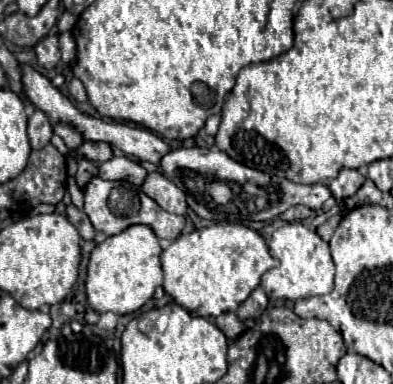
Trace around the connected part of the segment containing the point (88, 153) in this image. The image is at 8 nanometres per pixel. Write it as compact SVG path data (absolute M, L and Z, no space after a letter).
M83 142L83 146L77 148L77 156L93 162L107 162L113 158L113 150L105 142Z

